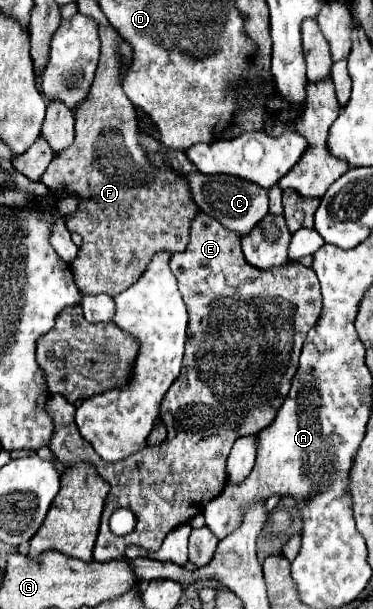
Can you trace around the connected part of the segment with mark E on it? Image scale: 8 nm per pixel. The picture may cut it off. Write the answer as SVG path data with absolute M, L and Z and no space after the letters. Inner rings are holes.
M198 213L198 217L194 219L192 223L192 229L190 229L190 243L188 243L188 249L184 253L176 253L172 259L170 259L170 269L172 273L176 275L178 279L178 289L182 293L182 299L186 303L186 309L188 309L188 315L190 315L190 321L188 321L188 339L186 339L186 355L184 355L184 365L182 365L182 373L180 377L172 383L172 387L168 389L168 393L164 395L162 399L162 405L160 405L160 419L162 423L166 425L168 429L168 437L156 445L156 447L144 447L142 451L138 451L138 455L130 455L126 457L124 461L118 461L118 463L106 463L104 459L100 459L100 455L90 447L90 443L86 443L86 439L82 439L76 423L74 423L74 413L76 413L76 407L70 405L62 395L50 395L48 403L46 403L46 411L48 415L52 417L54 421L54 433L52 433L52 439L50 439L50 451L54 455L58 455L60 463L64 465L76 465L76 463L90 463L94 465L94 469L98 471L98 475L108 481L110 485L110 493L106 497L106 505L104 505L104 513L102 513L102 525L100 525L100 533L98 533L98 541L96 541L96 547L94 547L94 559L96 561L110 561L110 559L122 559L124 557L124 551L126 547L132 547L132 545L138 545L150 553L158 551L164 537L176 529L178 525L182 523L188 523L190 519L194 519L196 515L200 515L206 507L206 503L210 503L212 499L216 499L220 493L222 493L222 487L226 487L226 459L230 455L230 449L234 445L234 441L238 437L244 437L244 435L256 435L260 433L264 427L268 427L272 421L274 421L274 415L276 411L280 409L280 405L284 403L288 391L290 391L290 385L292 385L292 379L294 379L294 373L296 373L296 367L298 367L298 357L300 357L300 351L302 351L302 343L308 335L308 331L314 327L314 323L318 321L320 317L320 311L322 311L322 295L320 295L320 285L318 285L318 279L314 275L314 271L310 267L304 267L302 263L286 263L282 267L274 267L270 271L262 271L258 267L252 267L246 263L244 255L242 255L242 247L240 247L240 237L234 235L232 231L228 231L226 227L222 227L216 219L212 219L210 215L206 213ZM220 297L234 297L234 301L216 301ZM116 509L130 509L136 513L138 517L138 525L136 529L126 535L126 537L118 537L114 535L110 529L108 529L108 519L110 515L116 511Z

